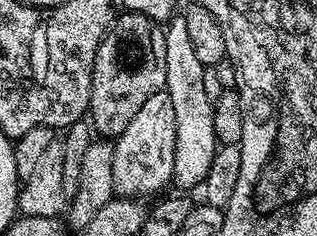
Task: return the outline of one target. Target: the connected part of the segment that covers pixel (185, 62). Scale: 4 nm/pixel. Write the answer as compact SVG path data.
M174 16L173 20L164 26L166 39L166 81L163 92L171 99L171 107L175 111L175 167L173 168L174 186L178 185L178 190L193 191L196 187L204 186L207 179L207 171L211 171L211 159L215 159L218 151L217 136L215 135L215 119L213 118L213 102L207 99L207 91L203 87L203 71L207 68L203 63L199 63L198 57L191 44L191 39L187 32L187 23L184 16Z

